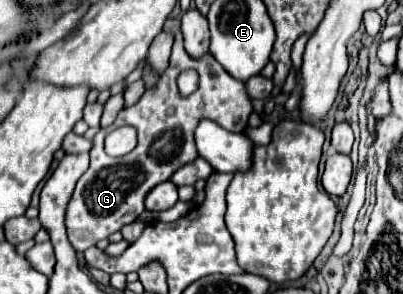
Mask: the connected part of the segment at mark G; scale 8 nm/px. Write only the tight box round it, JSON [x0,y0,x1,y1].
[66,19,252,251]

